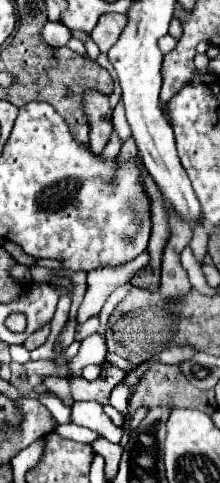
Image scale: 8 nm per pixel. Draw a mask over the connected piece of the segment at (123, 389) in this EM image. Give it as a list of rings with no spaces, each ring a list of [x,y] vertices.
[[[115,385],[113,393],[109,397],[109,405],[115,407],[123,415],[123,421],[127,419],[127,393],[129,393],[127,385]]]

